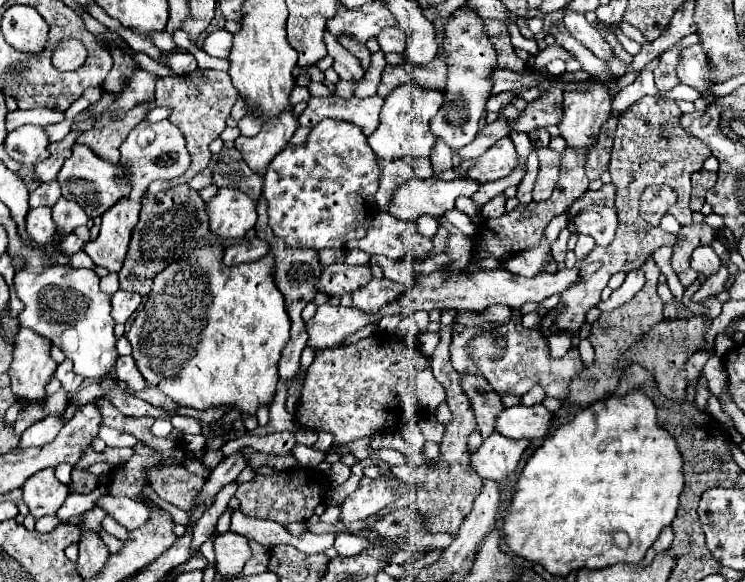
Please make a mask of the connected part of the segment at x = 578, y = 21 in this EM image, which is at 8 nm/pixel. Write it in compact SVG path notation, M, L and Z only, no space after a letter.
M566 8L564 16L562 16L562 22L570 30L570 34L576 40L580 40L580 44L584 44L600 60L610 60L614 56L612 50L610 50L610 46L608 46L608 42L594 30L594 26L590 26L586 22L584 14L578 14L578 12L572 12L570 8Z

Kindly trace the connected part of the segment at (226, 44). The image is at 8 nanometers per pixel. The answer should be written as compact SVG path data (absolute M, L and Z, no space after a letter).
M224 28L212 32L204 42L204 52L216 58L226 58L230 54L230 48L232 48L232 34L226 32Z

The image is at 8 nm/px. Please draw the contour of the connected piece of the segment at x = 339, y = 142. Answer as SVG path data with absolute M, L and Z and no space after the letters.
M322 120L314 126L304 144L288 144L276 158L268 164L262 194L268 200L270 228L276 238L286 246L304 246L304 248L344 248L352 238L364 238L372 218L378 214L374 204L374 192L378 188L378 164L376 154L366 142L362 130L354 124L342 120Z

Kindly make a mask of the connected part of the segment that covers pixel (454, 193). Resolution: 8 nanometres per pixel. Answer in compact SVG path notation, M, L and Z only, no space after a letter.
M436 176L426 178L426 180L418 180L418 178L410 178L408 182L404 182L402 186L398 186L390 198L388 204L388 214L398 218L398 220L418 220L422 214L440 218L444 216L448 210L454 208L454 202L458 196L472 196L474 192L478 192L480 182L468 178L468 176L458 176L450 182L438 180Z

